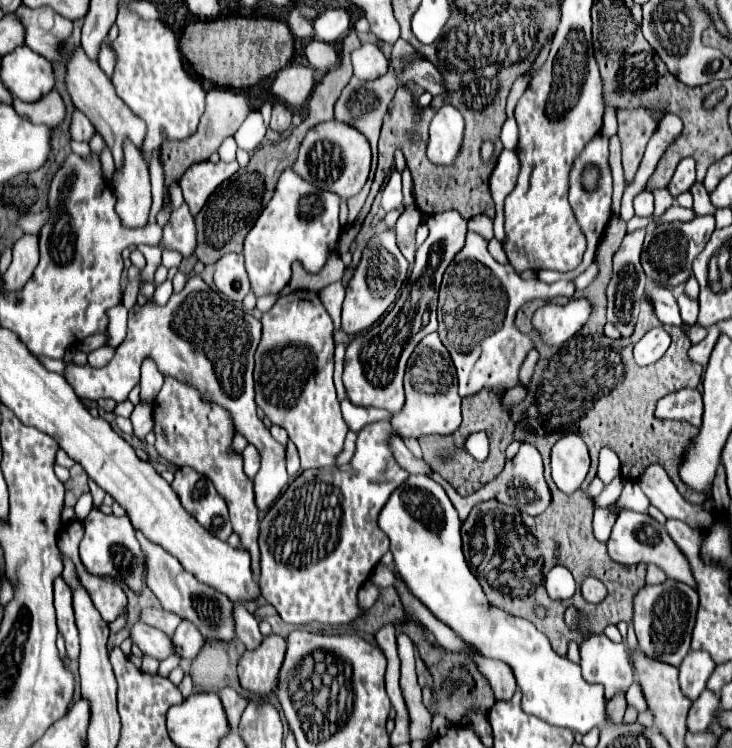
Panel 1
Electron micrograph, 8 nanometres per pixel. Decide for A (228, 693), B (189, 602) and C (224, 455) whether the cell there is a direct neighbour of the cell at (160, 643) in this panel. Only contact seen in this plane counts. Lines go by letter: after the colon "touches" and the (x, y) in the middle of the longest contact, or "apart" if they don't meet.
A: apart
B: apart
C: apart

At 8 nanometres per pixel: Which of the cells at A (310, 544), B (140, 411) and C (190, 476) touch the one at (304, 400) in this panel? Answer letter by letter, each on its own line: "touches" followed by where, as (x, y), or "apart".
A: touches (317, 468)
B: apart
C: apart

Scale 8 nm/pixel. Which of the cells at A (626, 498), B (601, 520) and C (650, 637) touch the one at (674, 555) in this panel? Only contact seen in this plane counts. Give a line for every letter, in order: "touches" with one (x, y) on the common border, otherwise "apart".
A: touches (633, 510)
B: touches (613, 524)
C: touches (682, 582)

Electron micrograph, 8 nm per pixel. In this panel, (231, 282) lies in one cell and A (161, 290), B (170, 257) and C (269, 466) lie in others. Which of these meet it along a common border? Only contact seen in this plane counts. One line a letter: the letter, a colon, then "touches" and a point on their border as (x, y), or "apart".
A: apart
B: apart
C: touches (227, 298)

